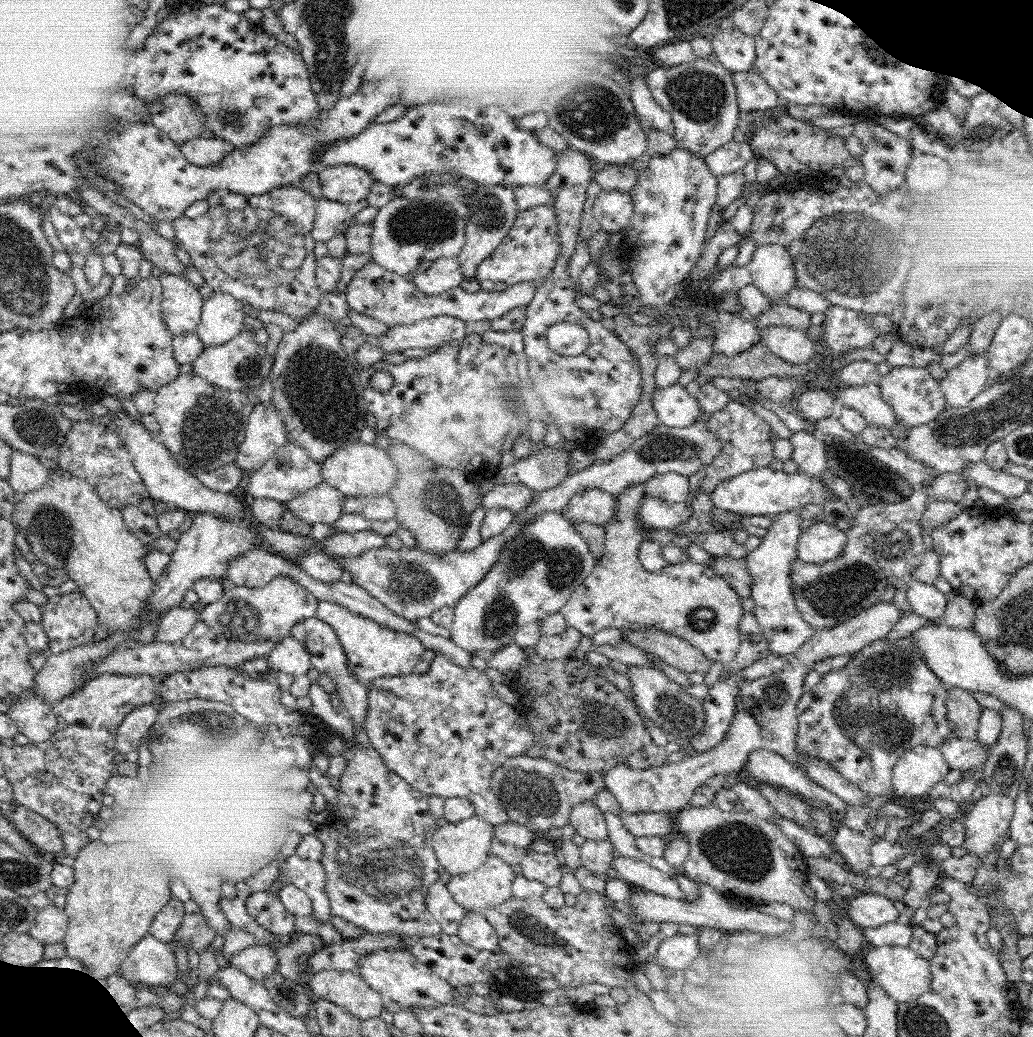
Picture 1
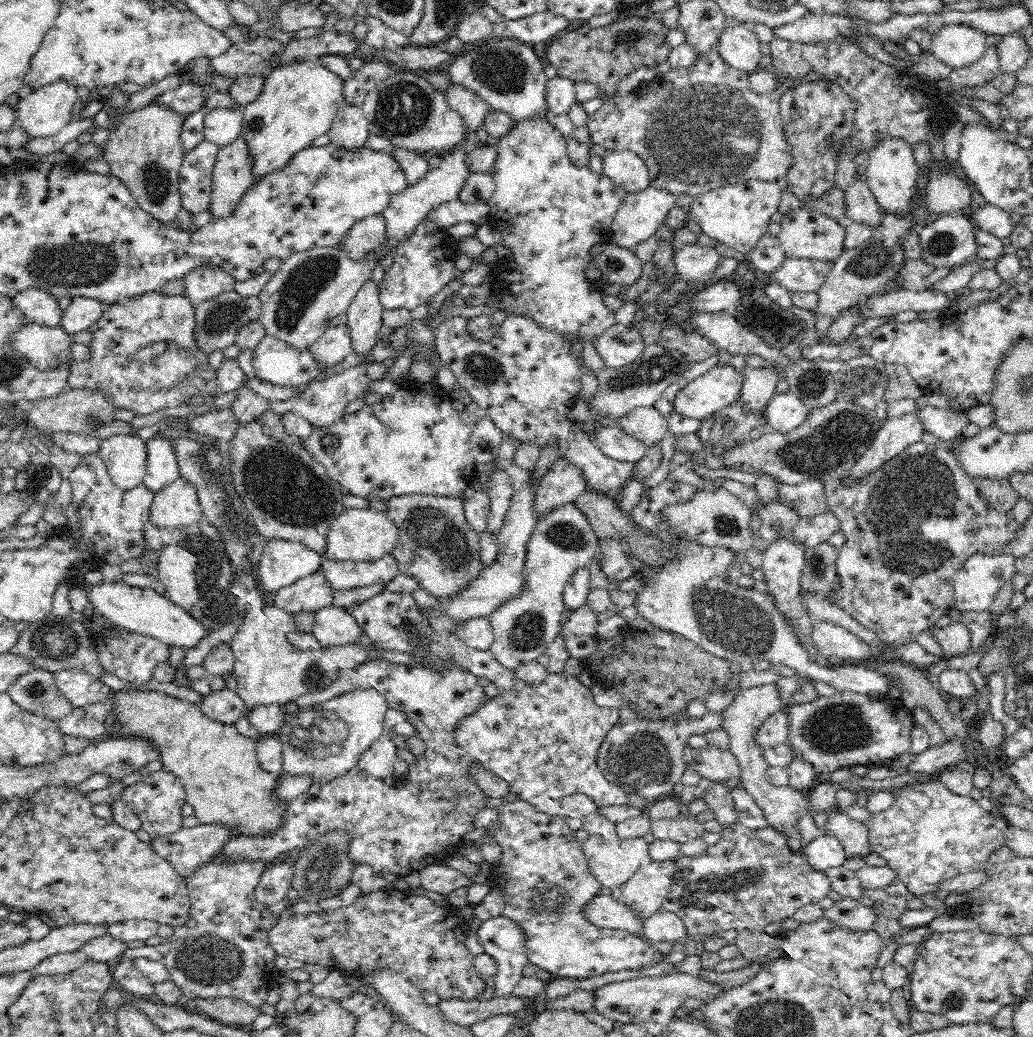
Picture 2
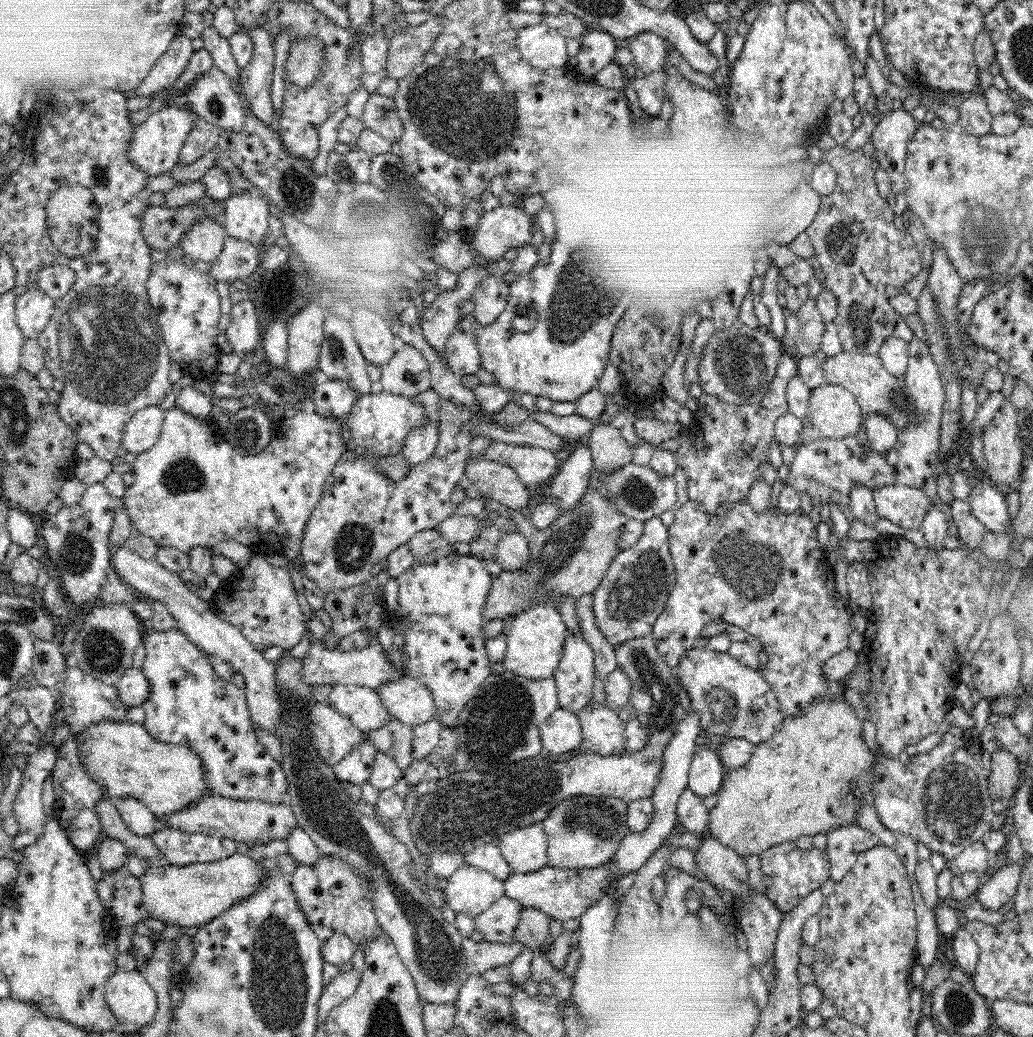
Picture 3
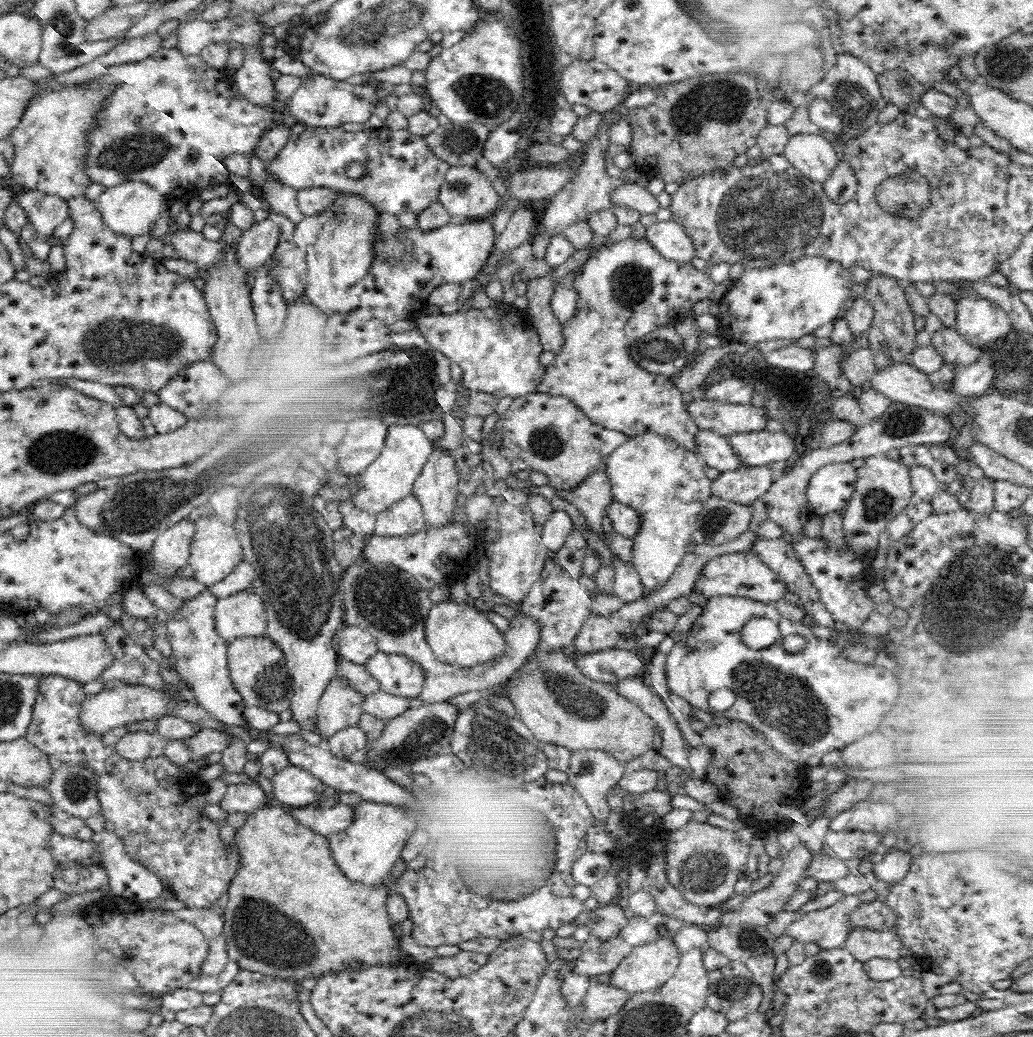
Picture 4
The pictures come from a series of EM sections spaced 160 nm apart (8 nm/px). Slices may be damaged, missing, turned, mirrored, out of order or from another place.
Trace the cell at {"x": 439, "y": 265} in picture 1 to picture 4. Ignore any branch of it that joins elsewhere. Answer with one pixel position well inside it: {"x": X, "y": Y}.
{"x": 393, "y": 477}

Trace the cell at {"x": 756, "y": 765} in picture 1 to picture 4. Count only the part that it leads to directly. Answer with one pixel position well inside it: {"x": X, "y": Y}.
{"x": 875, "y": 751}

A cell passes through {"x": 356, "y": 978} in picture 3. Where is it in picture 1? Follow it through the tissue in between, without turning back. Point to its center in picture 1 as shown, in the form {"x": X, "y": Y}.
{"x": 176, "y": 115}

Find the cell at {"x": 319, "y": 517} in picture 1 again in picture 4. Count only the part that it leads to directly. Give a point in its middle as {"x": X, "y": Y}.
{"x": 341, "y": 705}

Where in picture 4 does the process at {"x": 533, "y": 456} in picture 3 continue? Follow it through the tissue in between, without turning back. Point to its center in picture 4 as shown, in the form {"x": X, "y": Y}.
{"x": 629, "y": 586}

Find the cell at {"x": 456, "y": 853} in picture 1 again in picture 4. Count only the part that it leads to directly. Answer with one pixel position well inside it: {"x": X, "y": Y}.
{"x": 650, "y": 967}

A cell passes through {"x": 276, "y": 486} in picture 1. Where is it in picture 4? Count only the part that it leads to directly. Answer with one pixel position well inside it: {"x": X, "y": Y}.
{"x": 358, "y": 646}

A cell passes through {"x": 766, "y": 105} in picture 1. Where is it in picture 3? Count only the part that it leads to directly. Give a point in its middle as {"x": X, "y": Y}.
{"x": 23, "y": 531}

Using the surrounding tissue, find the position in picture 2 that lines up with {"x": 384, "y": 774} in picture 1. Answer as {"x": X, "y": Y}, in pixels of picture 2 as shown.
{"x": 511, "y": 813}

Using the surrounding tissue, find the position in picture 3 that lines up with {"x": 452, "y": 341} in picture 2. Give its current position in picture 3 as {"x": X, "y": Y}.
{"x": 329, "y": 584}

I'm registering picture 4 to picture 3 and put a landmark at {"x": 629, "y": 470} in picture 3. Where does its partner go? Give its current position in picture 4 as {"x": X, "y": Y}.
{"x": 609, "y": 740}

